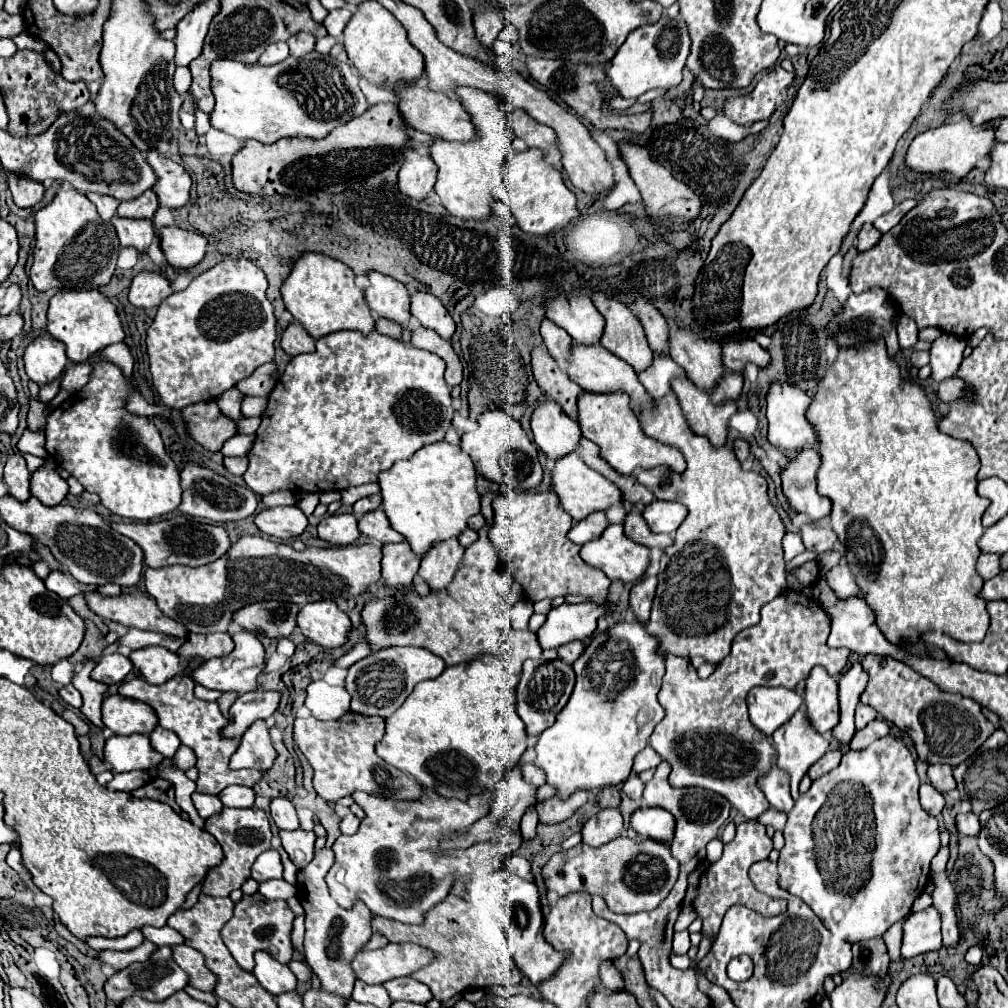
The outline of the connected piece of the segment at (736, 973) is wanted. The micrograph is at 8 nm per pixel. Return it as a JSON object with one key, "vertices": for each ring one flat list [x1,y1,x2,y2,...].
{"vertices":[[740,955,740,957,734,957,730,963,728,963,728,975,734,979,734,981,746,981,750,975,752,975,752,969,754,969,754,963,748,955]]}

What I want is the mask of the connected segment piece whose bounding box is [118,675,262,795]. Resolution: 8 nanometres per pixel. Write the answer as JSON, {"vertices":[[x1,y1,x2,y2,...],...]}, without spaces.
{"vertices":[[178,675,162,685,152,685,148,681,142,681,140,677,134,677,130,681,124,681,118,689,118,693,122,697,128,699,136,699,142,703,148,703,160,721,160,727,172,731,178,735,180,743,190,747,196,755,196,769,200,773,196,785,198,785,198,793,206,793,206,795,218,795,222,789,226,789,228,785,246,785,252,787,262,773,254,771,254,769,244,769,244,771,232,771,228,767,228,759,230,755,236,751,240,739,224,739,220,737,222,727,228,723,226,717,220,713,218,703,208,703,208,701,200,701,194,697,194,681,190,679,190,675]]}

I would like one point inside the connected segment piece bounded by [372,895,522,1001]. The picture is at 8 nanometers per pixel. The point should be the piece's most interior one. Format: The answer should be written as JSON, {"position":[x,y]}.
{"position":[470,951]}

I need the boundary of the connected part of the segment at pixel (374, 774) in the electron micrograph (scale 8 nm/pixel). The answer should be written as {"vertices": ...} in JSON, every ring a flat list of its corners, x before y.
{"vertices":[[300,713,294,721,294,743,296,747,306,755,308,763,314,769,314,789,316,793,330,803,336,803,338,799,352,795,354,791,364,793,376,793,384,799,400,799,400,801,420,801,424,797,424,791,414,779,396,767,384,763,376,751,374,745,384,735,384,719,382,717,368,717,358,713,342,715,334,721,320,721,314,715]]}

